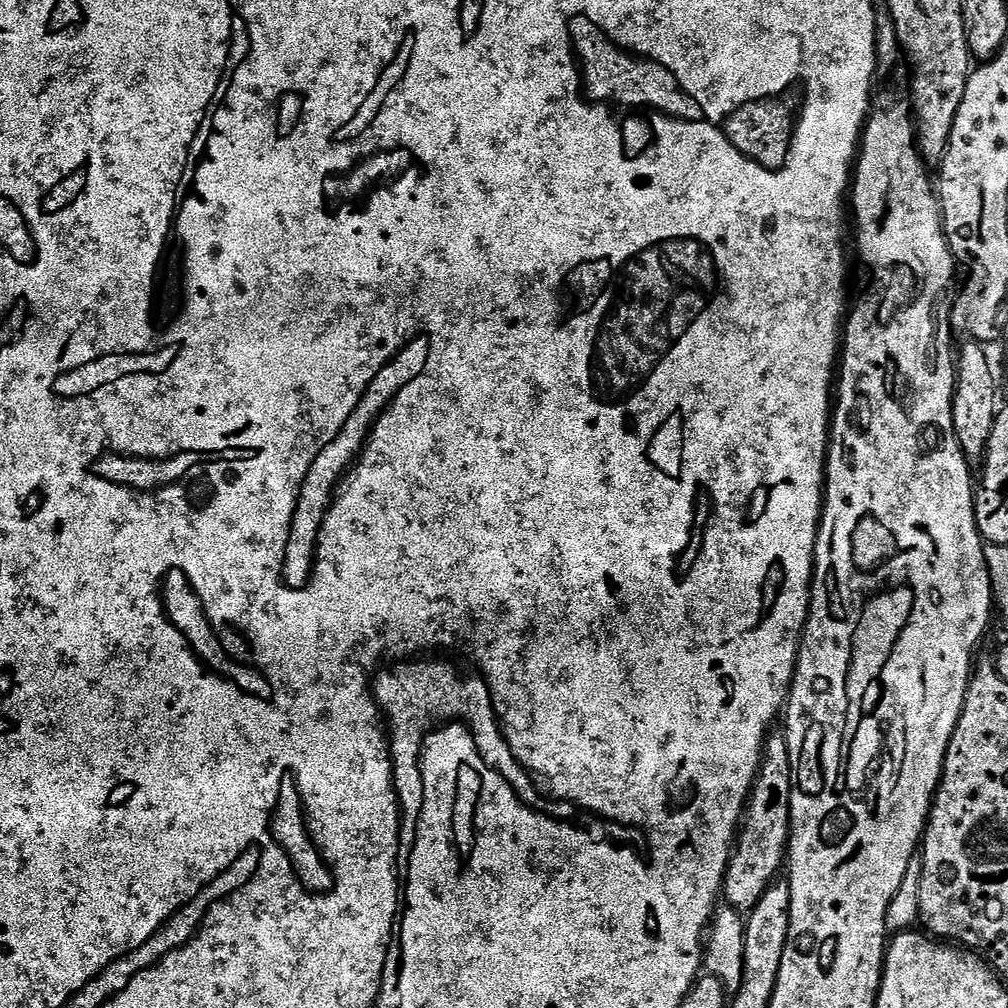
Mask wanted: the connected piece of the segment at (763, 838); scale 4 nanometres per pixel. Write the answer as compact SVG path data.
M769 735L764 745L760 770L756 773L756 783L752 785L752 794L748 797L742 817L742 827L739 829L732 857L728 859L728 872L724 875L723 899L741 914L755 907L785 867L788 837L792 827L791 793L792 771L787 735Z

